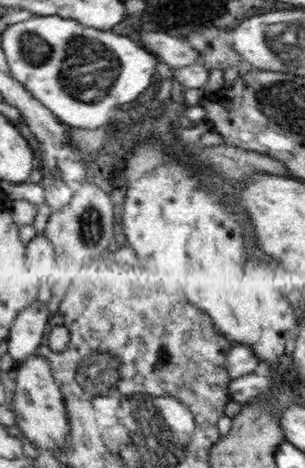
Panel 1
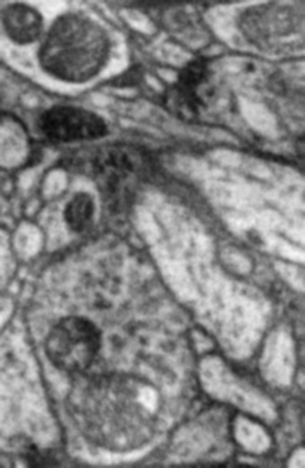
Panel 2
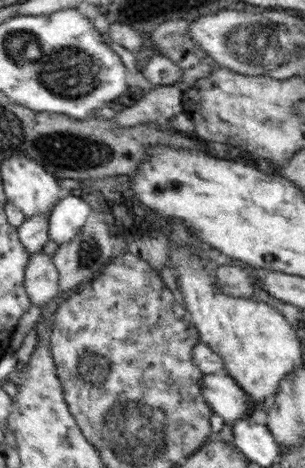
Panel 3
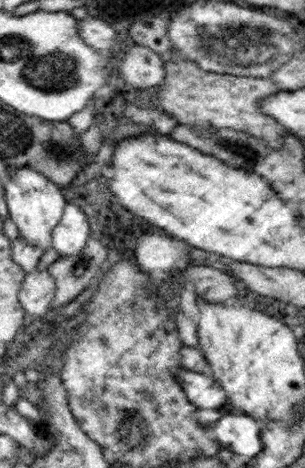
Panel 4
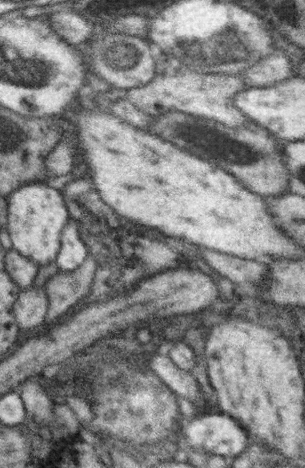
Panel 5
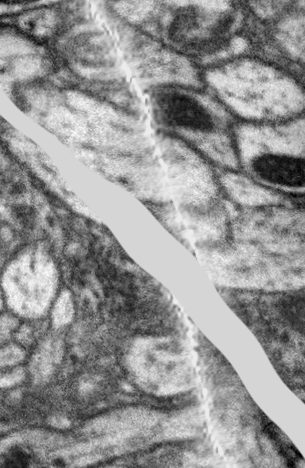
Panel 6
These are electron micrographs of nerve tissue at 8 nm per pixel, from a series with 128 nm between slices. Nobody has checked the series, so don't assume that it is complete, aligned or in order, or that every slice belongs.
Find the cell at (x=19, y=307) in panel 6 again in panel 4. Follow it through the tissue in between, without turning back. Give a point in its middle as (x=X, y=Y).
(x=36, y=205)

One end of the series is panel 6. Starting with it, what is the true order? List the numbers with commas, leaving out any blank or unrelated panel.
6, 5, 4, 3, 2, 1

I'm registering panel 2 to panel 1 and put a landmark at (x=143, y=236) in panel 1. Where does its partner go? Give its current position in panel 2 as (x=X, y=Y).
(x=134, y=215)

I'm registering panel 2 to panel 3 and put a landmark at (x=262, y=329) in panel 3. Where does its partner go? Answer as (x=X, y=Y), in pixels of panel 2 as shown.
(x=243, y=311)

